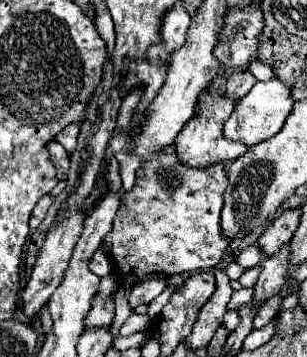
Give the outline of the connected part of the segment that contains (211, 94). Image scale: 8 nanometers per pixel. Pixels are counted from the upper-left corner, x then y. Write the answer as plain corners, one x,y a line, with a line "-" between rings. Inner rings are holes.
206,87
200,93
200,99
196,103
194,115
190,119
190,123
186,123
186,127
182,127
182,131
176,135
176,153
178,159
194,169
206,169
224,161
232,161
240,155
244,155
244,151
248,149
244,143
234,143
230,139
226,139
226,135
222,135
222,123
228,119
228,115
234,111
234,99
230,99
228,95
218,93
212,87

